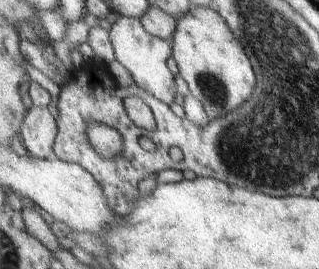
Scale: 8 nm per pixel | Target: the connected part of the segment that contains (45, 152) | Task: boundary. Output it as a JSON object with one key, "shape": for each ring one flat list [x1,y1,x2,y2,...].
{"shape":[[30,105,19,131,18,142,27,152,38,158,56,159,54,143,58,136,58,123,47,107]]}

